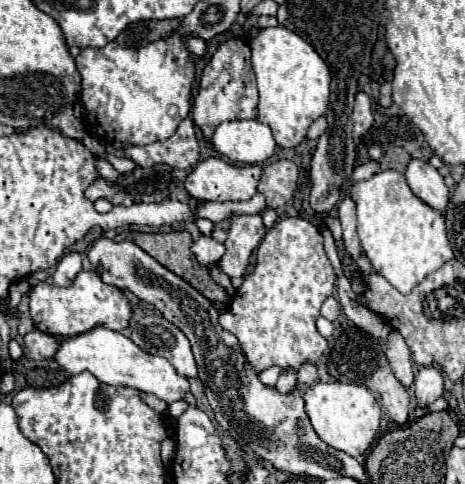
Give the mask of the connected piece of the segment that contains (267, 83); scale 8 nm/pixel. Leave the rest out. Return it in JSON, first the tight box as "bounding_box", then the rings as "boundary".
{"bounding_box":[251,26,329,148],"boundary":[[[277,26],[263,28],[251,40],[251,64],[259,88],[259,116],[257,120],[273,130],[279,148],[295,148],[305,140],[307,128],[325,114],[329,104],[329,68],[321,56],[295,32]]]}

